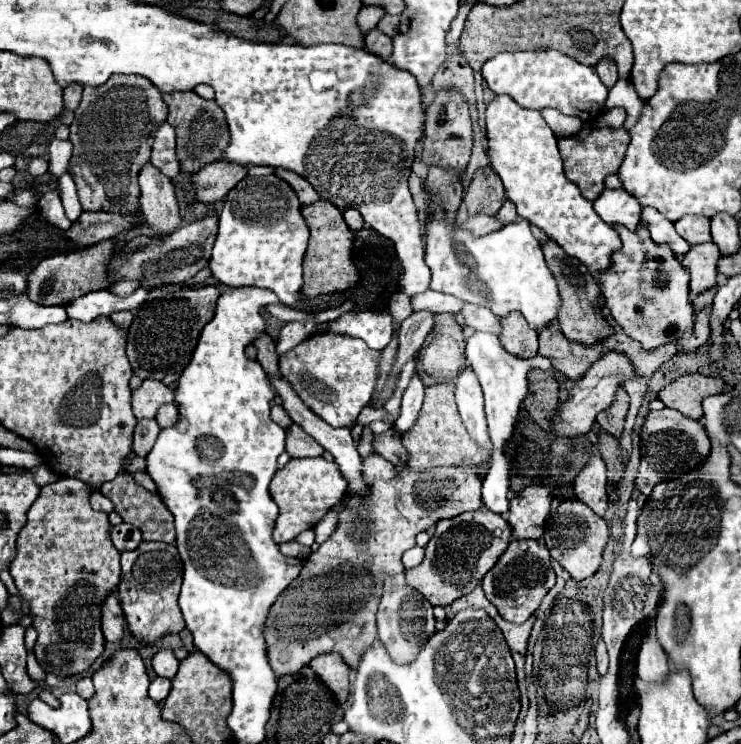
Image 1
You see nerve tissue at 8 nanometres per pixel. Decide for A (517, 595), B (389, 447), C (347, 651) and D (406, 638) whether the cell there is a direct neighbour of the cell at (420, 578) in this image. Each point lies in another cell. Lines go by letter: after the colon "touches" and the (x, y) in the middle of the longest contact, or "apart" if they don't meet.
A: touches (495, 563)
B: apart
C: touches (459, 513)
D: touches (416, 590)

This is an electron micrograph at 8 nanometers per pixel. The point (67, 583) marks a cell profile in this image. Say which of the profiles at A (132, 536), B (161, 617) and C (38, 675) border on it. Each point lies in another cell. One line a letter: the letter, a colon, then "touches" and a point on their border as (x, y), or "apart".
A: touches (112, 541)
B: touches (120, 569)
C: touches (39, 663)

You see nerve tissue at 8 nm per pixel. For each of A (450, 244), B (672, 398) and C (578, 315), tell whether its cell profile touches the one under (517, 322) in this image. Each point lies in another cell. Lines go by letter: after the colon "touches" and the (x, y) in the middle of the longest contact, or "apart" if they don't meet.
A: touches (522, 317)
B: apart
C: apart

